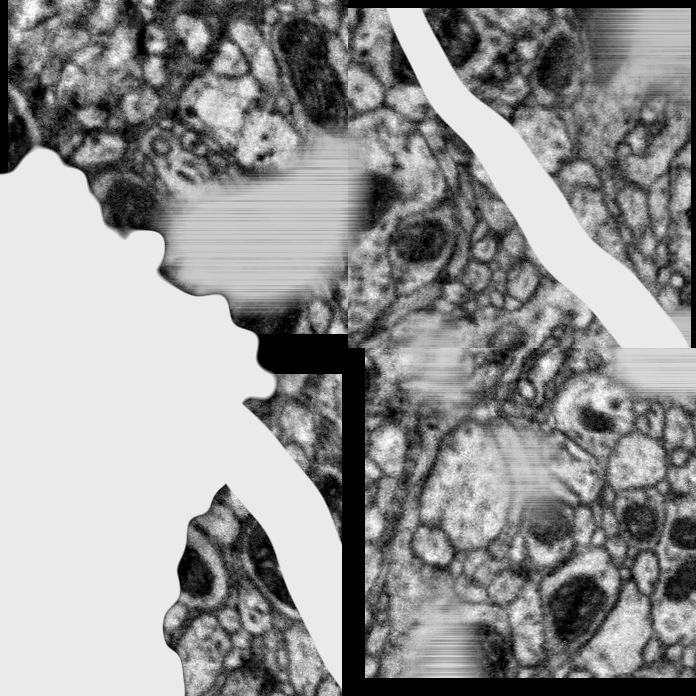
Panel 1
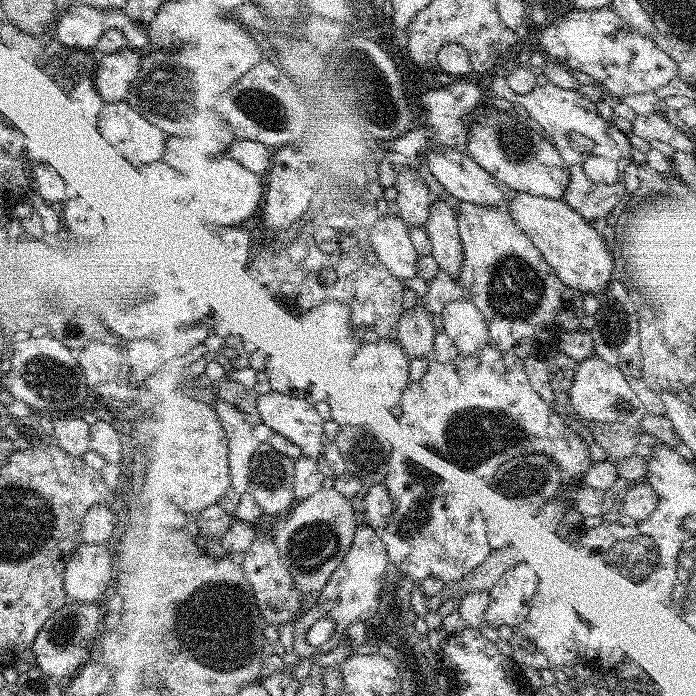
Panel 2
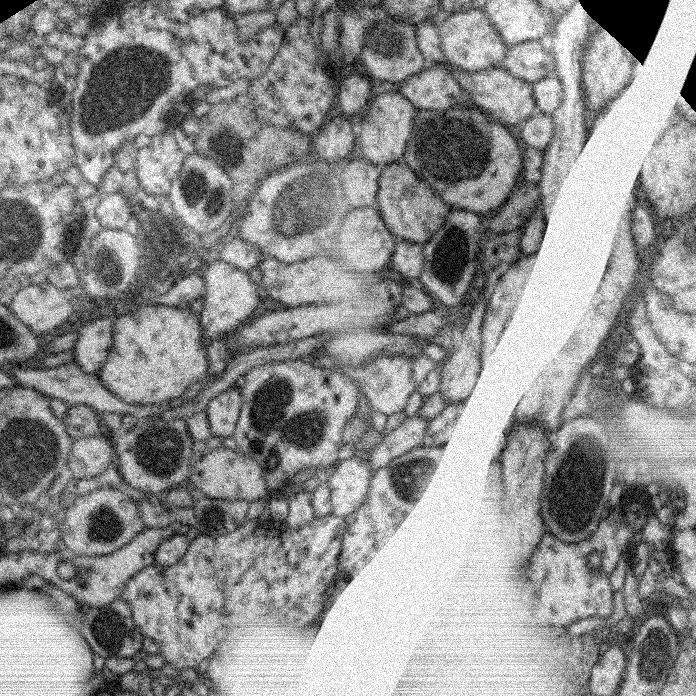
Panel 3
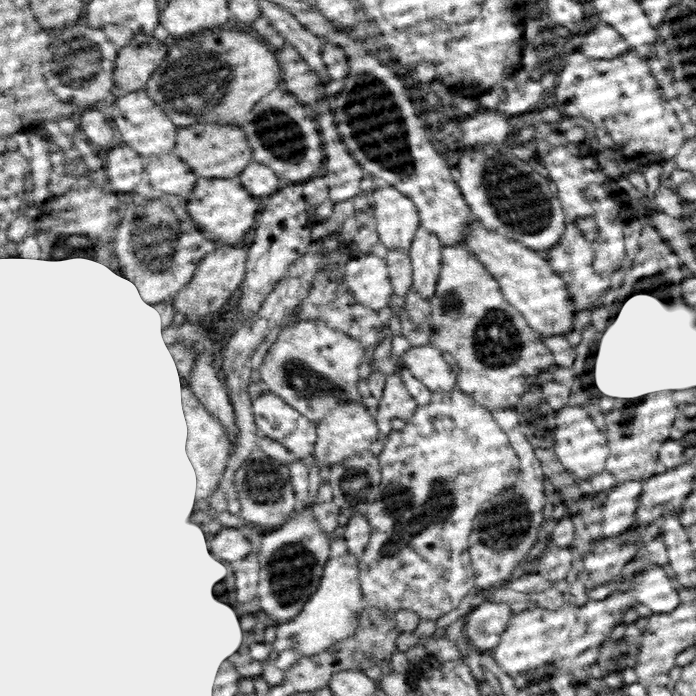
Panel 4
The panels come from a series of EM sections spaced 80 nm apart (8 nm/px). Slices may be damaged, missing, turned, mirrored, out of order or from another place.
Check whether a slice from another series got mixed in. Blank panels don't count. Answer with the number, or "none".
none

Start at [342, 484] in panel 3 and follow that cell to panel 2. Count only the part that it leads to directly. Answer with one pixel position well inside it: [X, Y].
[462, 320]

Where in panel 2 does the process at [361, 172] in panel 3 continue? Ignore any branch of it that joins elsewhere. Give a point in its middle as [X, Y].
[160, 182]

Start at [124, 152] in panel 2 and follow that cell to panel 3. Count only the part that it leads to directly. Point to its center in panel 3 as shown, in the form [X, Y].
[386, 129]

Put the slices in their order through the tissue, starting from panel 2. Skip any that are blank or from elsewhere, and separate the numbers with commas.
2, 1, 4, 3

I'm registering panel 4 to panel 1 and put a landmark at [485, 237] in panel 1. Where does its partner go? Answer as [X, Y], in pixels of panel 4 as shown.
[564, 524]

